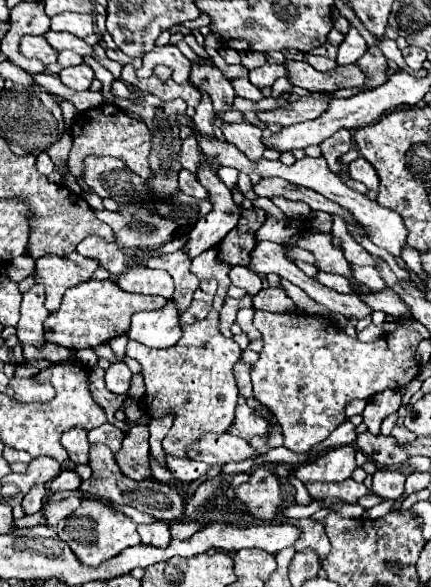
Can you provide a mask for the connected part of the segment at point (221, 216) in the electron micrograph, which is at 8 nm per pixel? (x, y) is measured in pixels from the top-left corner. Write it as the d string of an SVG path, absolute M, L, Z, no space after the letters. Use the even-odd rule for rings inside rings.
M209 165L199 167L197 179L209 191L209 201L213 203L213 209L187 235L183 253L189 259L195 259L205 249L219 245L225 239L225 235L237 225L241 215L241 207L233 203L231 191L221 183L217 173Z

